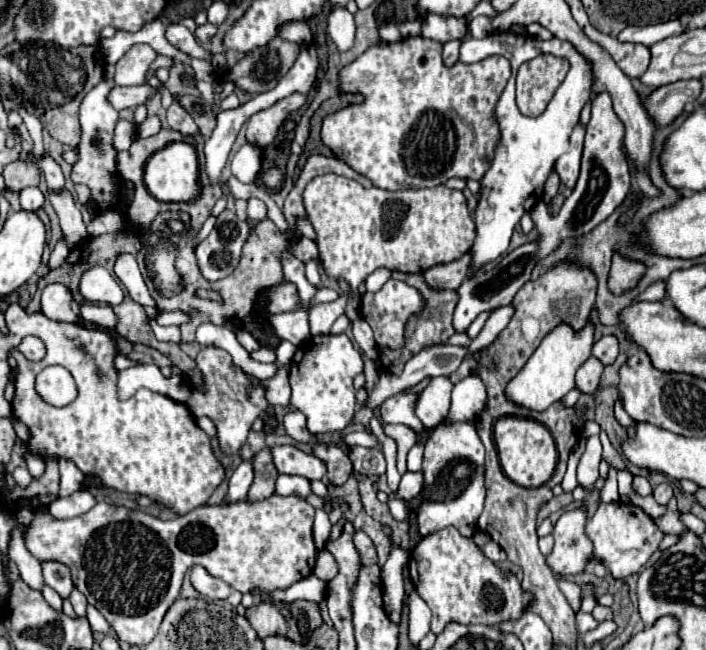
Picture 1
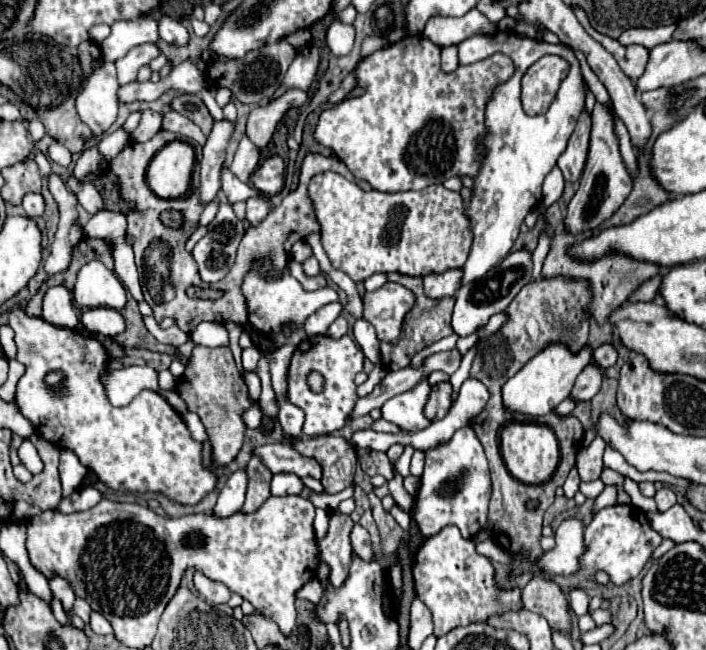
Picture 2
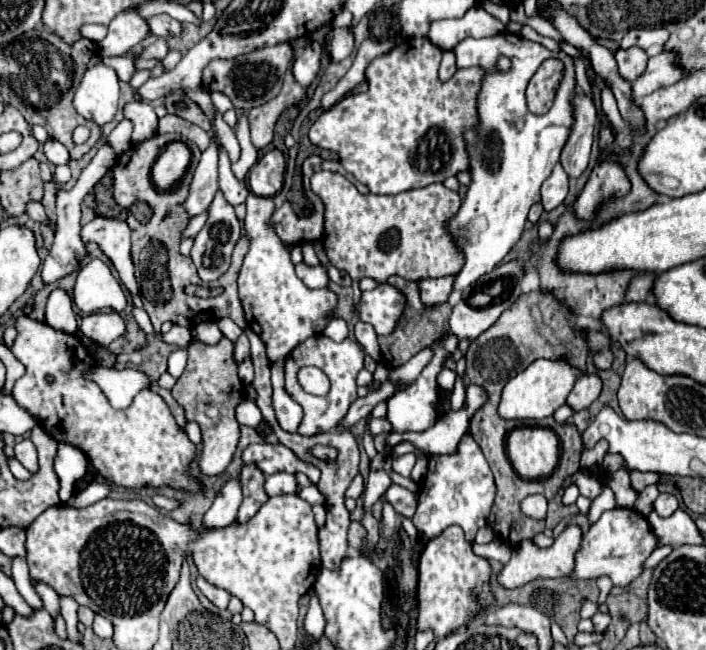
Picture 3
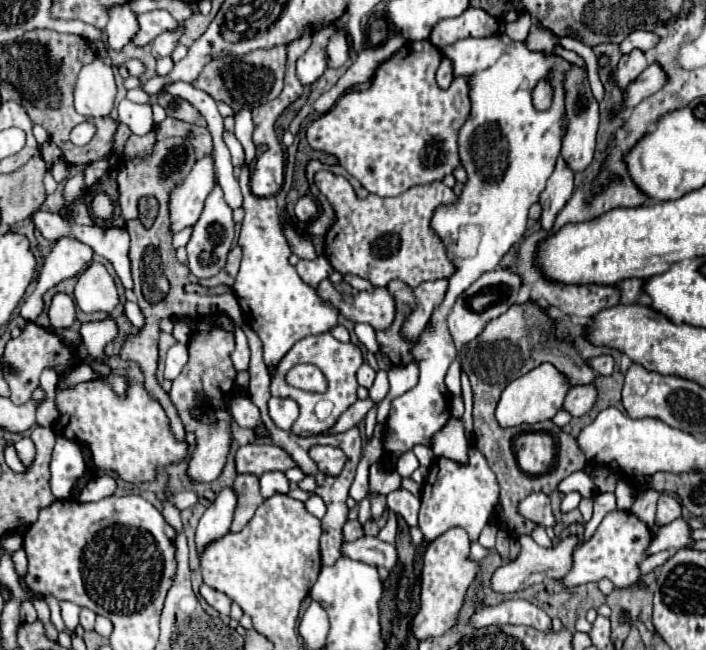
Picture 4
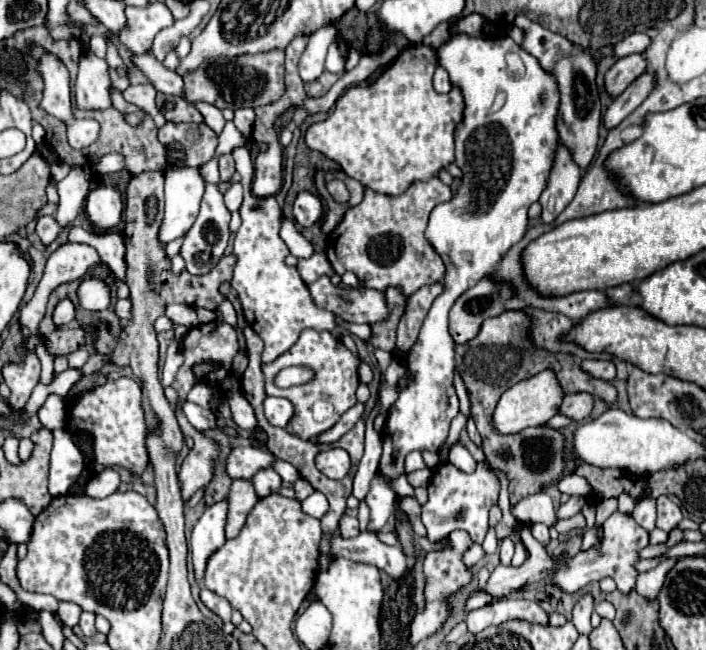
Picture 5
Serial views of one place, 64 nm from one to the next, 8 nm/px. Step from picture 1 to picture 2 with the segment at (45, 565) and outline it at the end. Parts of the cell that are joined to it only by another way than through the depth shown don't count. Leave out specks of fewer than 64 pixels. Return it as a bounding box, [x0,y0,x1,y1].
[48,574,74,612]

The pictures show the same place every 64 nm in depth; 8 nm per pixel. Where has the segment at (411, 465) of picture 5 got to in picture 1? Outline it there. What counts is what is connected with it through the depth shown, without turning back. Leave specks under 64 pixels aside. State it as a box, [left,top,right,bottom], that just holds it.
[384,424,414,475]

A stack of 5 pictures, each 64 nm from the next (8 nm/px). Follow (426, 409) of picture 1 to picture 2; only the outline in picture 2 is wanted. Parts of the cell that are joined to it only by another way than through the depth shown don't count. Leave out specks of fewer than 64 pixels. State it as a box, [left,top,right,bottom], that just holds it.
[424,382,452,422]

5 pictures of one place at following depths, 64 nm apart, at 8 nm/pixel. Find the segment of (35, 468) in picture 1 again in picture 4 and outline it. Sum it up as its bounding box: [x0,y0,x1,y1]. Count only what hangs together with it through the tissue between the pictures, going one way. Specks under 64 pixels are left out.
[16,438,36,468]

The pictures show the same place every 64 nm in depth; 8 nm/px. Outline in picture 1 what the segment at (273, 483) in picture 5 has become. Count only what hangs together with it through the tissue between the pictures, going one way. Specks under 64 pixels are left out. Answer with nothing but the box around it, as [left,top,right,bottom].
[276,476,312,498]

